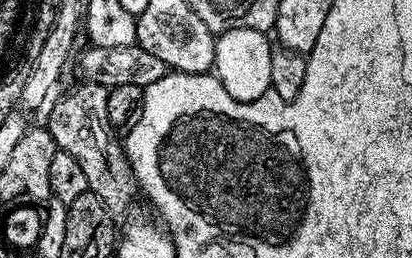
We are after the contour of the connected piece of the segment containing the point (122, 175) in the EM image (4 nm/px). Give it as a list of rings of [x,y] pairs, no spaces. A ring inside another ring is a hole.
[[[81,84],[71,94],[66,94],[54,107],[51,105],[48,129],[56,140],[59,150],[68,152],[80,163],[88,180],[89,193],[100,196],[102,203],[111,214],[121,216],[130,206],[136,194],[134,167],[128,159],[119,135],[108,120],[108,96],[105,86]],[[118,137],[118,138],[117,138]]]

